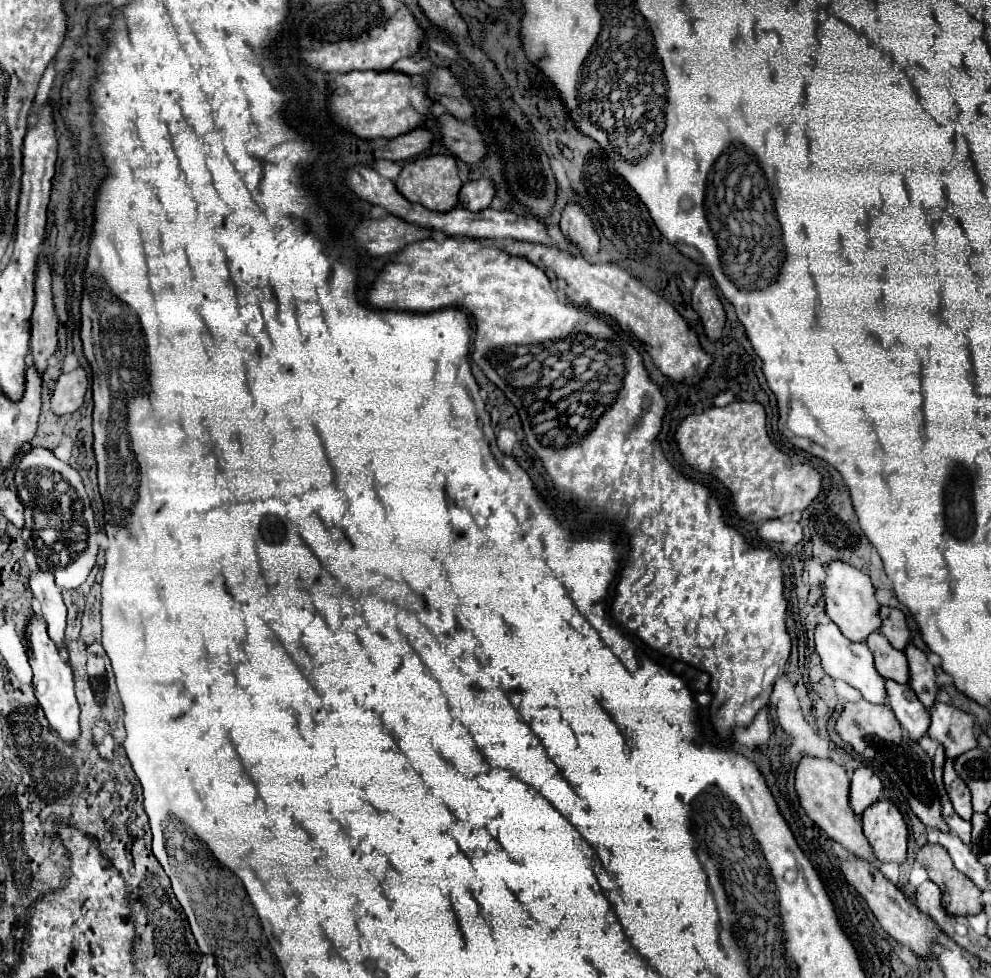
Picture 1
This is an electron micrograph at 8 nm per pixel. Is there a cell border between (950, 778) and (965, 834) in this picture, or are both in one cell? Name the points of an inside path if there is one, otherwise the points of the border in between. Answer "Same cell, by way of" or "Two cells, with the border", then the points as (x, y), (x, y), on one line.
Two cells, with the border (947, 796), (948, 799), (951, 801), (951, 804), (953, 805), (955, 812), (963, 820), (971, 821)

